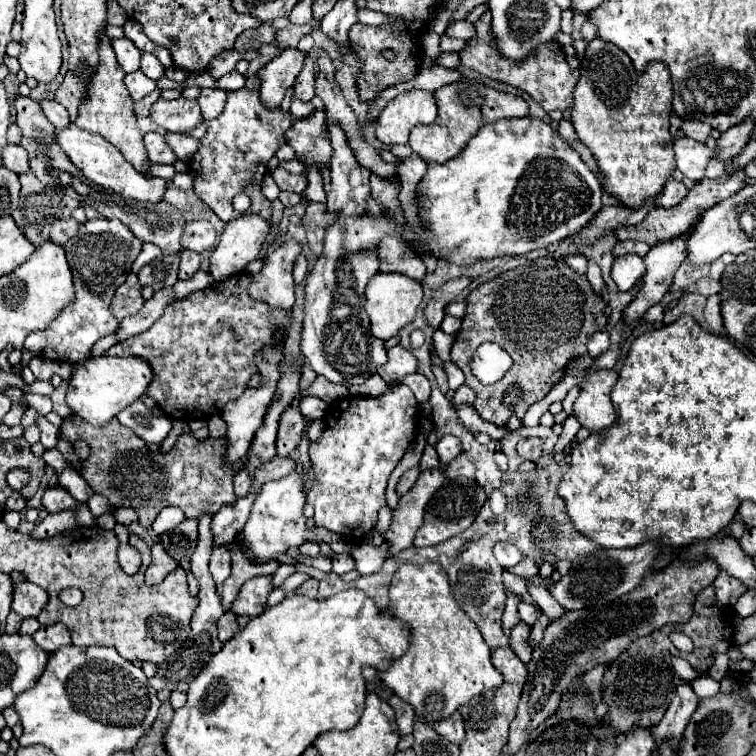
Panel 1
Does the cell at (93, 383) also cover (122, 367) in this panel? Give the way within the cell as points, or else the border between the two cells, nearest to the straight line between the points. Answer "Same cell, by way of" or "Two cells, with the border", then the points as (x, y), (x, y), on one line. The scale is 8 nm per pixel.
Same cell, by way of (108, 376)

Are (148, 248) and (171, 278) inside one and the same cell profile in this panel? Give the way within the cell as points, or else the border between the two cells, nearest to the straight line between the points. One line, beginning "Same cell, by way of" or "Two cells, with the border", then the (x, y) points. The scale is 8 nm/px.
Two cells, with the border (137, 275), (145, 264), (149, 264), (151, 260), (155, 260), (155, 258), (163, 255)

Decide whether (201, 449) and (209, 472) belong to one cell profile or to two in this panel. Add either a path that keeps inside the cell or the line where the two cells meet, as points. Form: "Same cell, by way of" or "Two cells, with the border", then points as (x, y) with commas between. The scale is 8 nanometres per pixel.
Same cell, by way of (202, 462)

